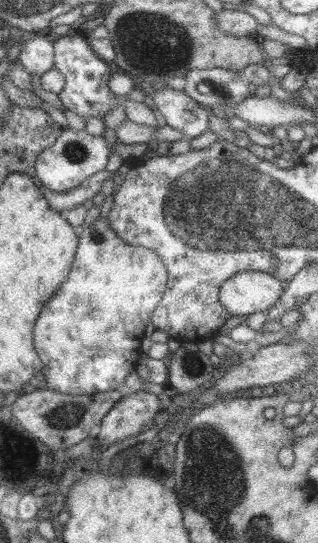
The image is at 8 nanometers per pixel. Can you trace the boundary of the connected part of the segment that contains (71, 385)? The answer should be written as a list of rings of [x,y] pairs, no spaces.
[[[107,218],[92,225],[77,228],[79,243],[66,280],[50,301],[42,307],[34,323],[34,349],[44,363],[44,386],[56,393],[74,396],[91,396],[98,392],[121,389],[126,377],[135,371],[141,352],[141,340],[146,325],[158,307],[165,291],[167,271],[155,251],[140,246],[127,245],[111,229]]]

